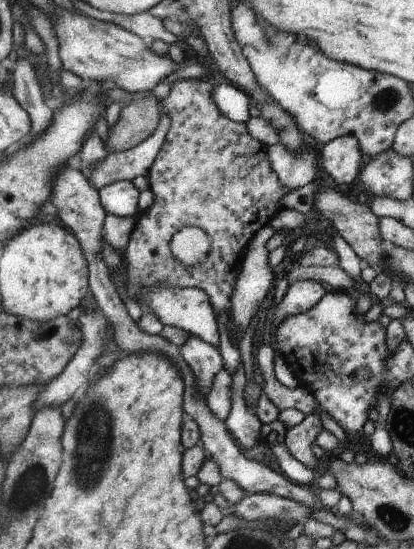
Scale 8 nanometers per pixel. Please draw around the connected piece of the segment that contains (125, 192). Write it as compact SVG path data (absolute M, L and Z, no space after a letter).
M131 180L115 181L105 185L98 193L105 213L118 217L137 215L137 211L140 211L137 207L139 194L139 189Z

